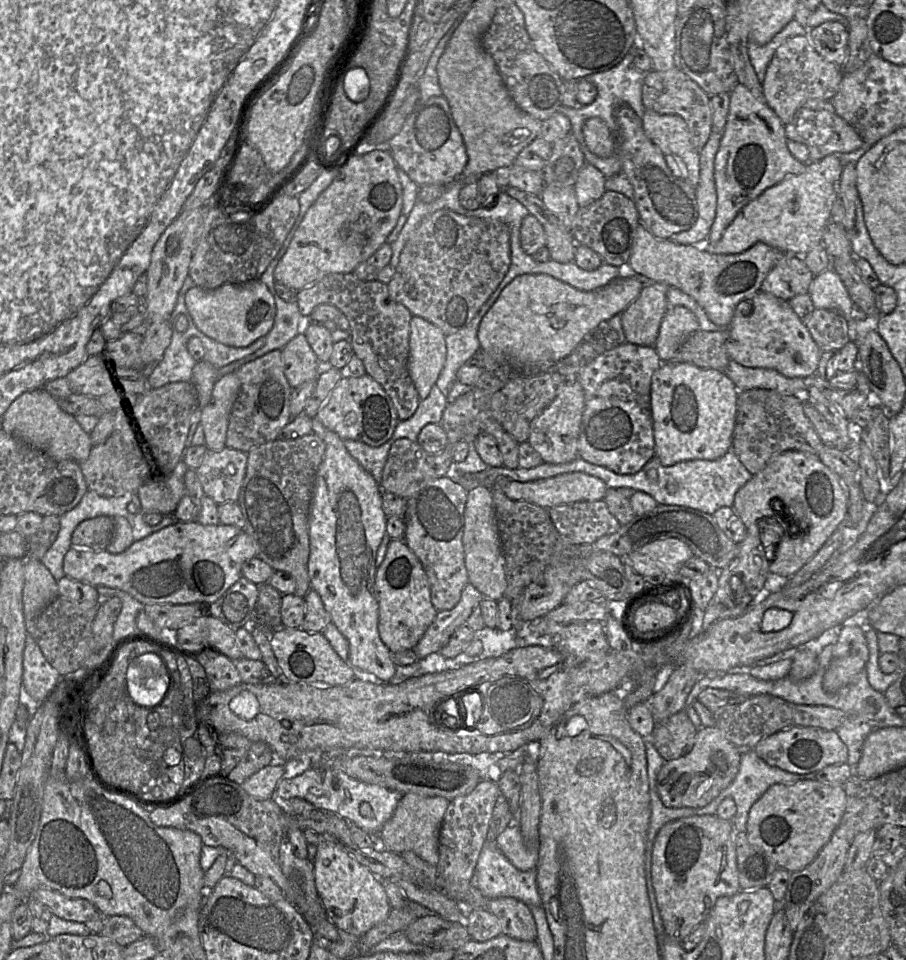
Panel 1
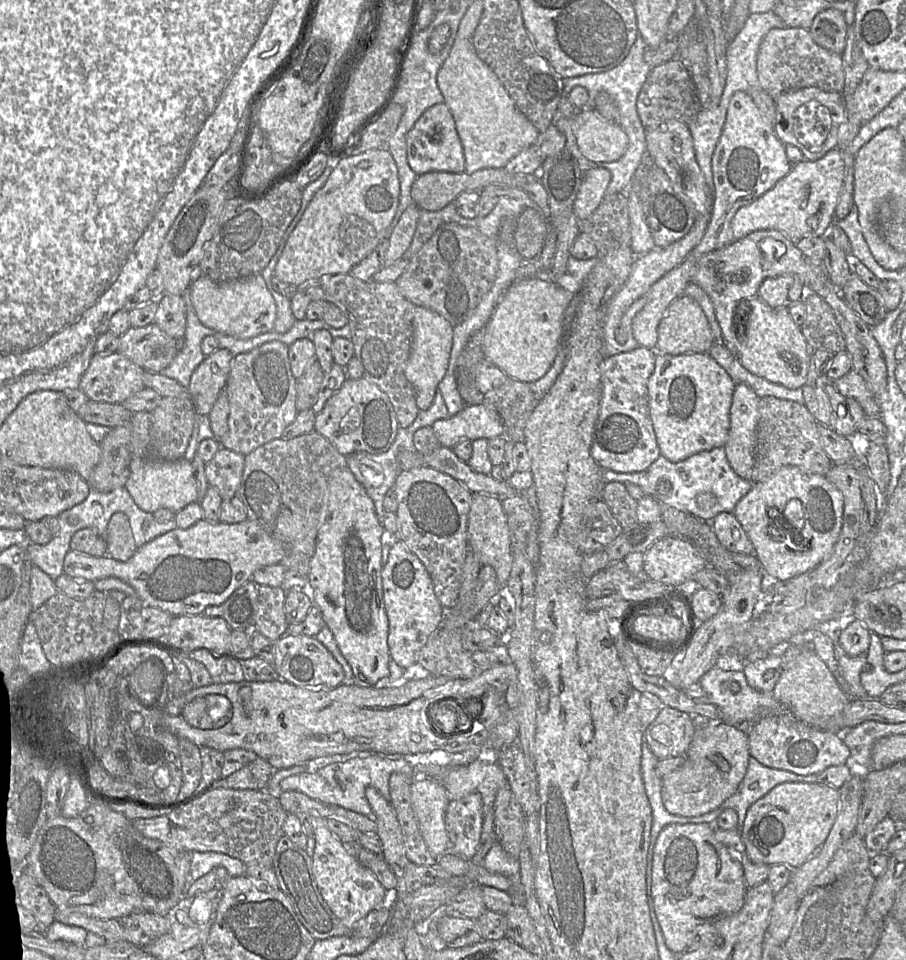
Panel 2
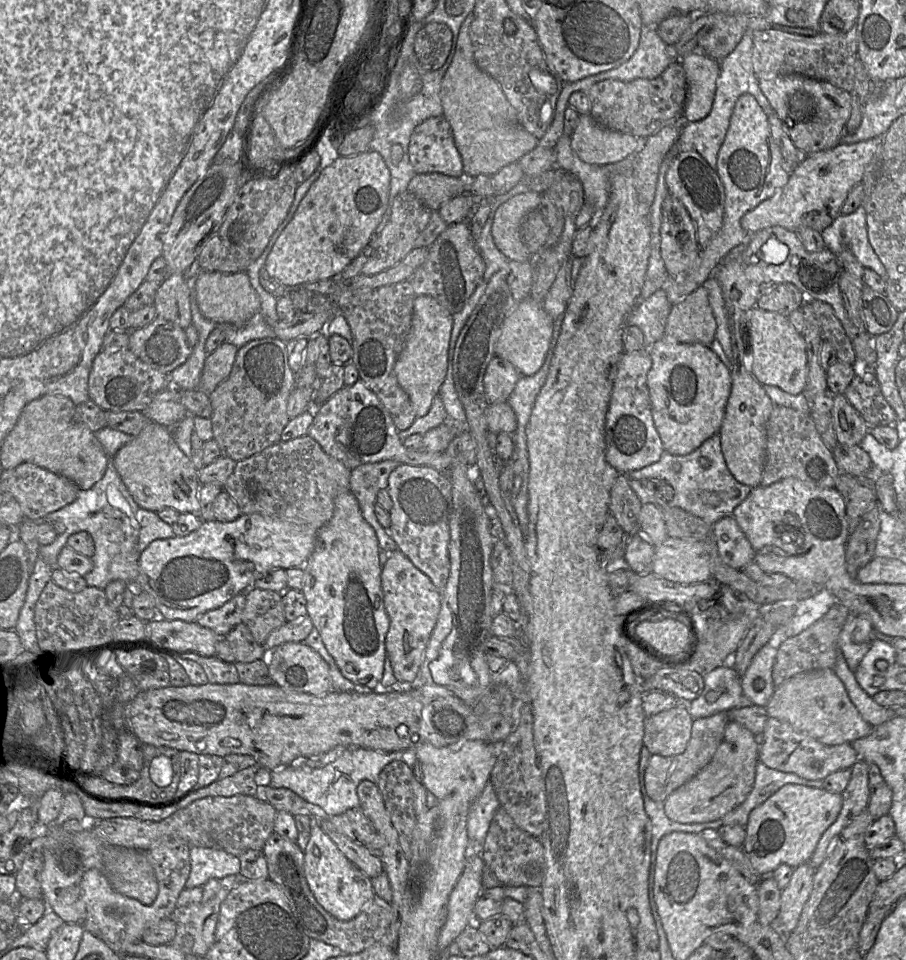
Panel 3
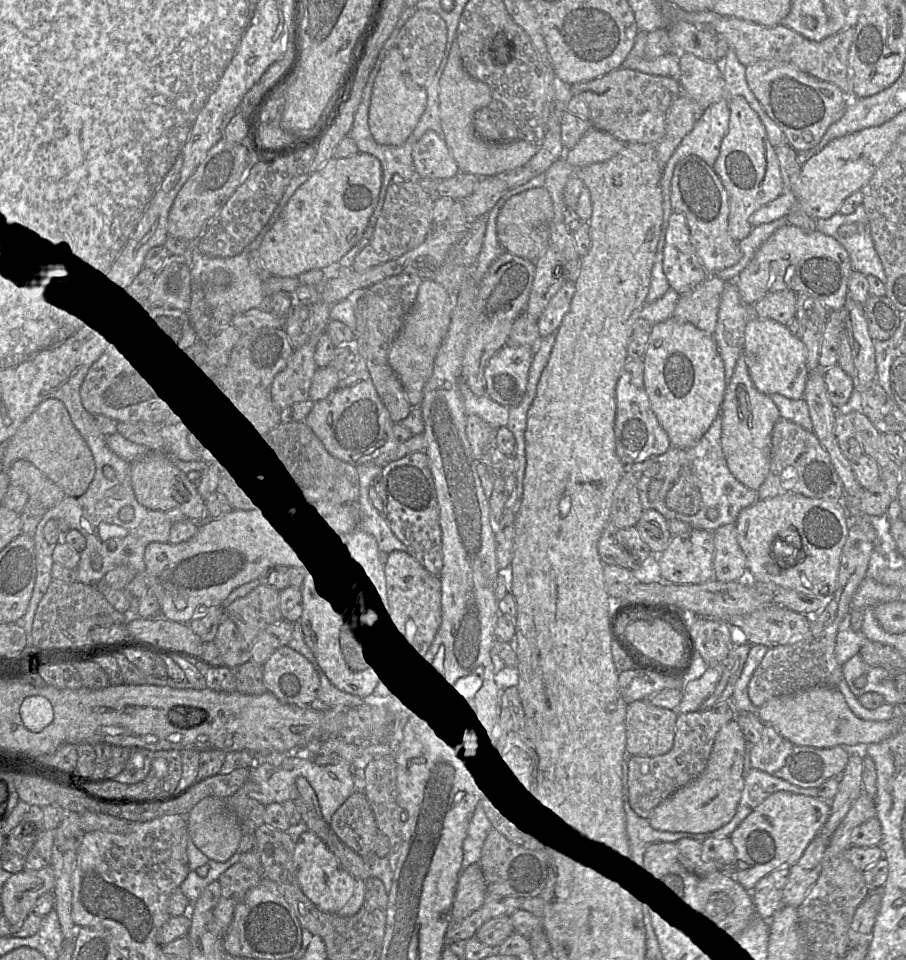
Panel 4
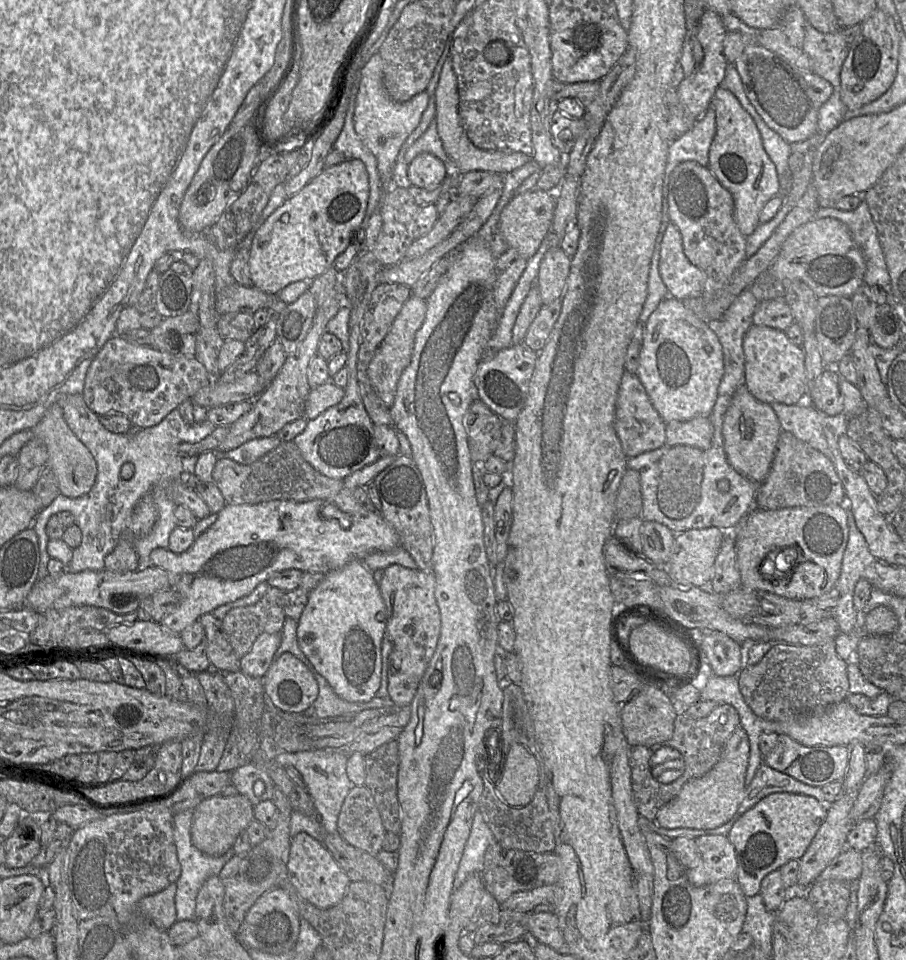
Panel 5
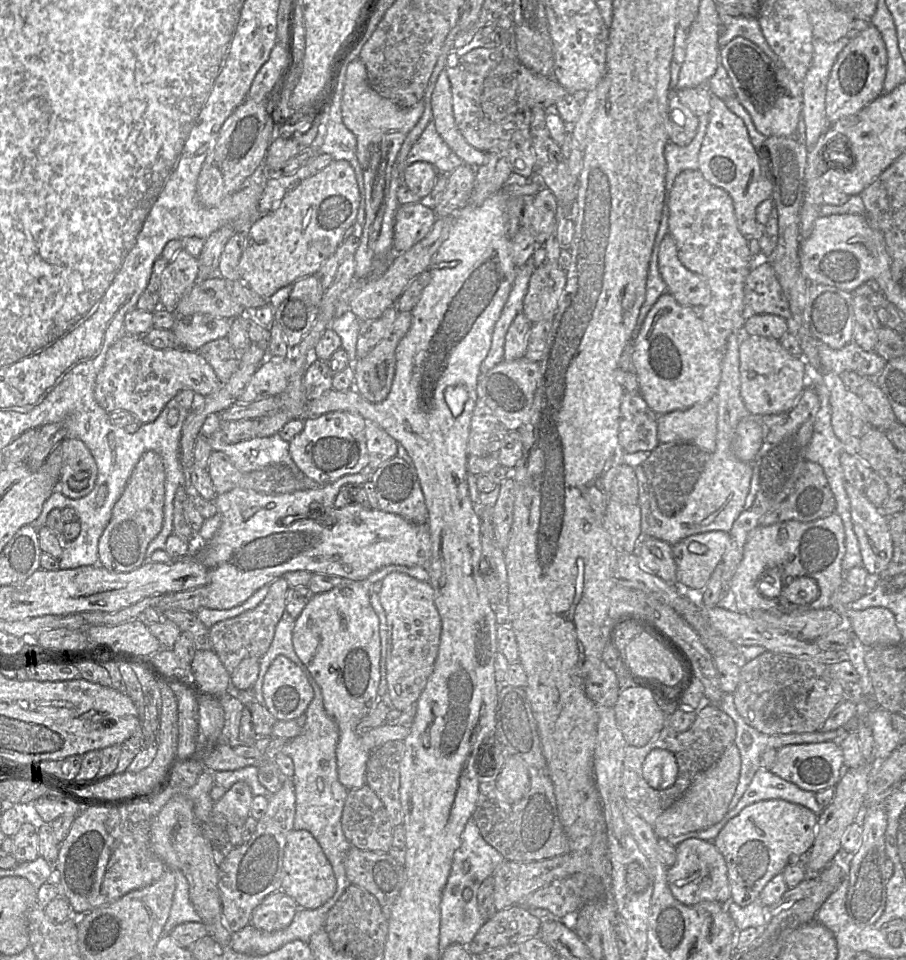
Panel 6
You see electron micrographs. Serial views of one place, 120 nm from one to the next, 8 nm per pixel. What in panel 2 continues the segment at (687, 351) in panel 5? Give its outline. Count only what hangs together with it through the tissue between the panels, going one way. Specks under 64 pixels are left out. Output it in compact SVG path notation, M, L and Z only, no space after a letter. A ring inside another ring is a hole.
M656 354L655 368L648 380L648 405L660 453L670 462L680 462L702 451L724 447L730 429L730 408L735 383L708 354Z

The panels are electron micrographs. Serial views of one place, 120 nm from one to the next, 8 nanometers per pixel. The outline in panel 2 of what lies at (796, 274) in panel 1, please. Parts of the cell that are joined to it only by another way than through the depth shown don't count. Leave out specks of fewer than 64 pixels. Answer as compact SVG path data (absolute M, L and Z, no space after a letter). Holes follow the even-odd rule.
M784 274L765 279L757 296L771 308L786 307L801 300L807 290L803 282L796 275Z

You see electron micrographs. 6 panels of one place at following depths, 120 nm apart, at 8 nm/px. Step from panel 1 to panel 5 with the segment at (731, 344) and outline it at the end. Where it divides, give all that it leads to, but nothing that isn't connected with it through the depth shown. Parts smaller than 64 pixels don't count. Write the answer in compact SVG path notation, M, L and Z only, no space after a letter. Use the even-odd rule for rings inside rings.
M751 325L743 339L743 351L745 386L758 401L769 405L775 402L795 405L805 401L808 396L805 353L802 346L793 344L784 331Z

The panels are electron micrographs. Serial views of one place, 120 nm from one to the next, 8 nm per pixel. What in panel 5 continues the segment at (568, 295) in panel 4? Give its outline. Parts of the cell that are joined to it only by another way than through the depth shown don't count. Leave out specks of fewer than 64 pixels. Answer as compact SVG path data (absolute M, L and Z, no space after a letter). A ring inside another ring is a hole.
M561 299L542 306L524 338L523 343L526 347L537 353L543 350L559 318L561 307Z

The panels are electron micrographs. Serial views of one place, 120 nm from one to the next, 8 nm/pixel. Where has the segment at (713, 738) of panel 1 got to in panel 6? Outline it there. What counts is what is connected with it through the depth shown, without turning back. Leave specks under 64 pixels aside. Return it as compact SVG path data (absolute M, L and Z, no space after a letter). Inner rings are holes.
M735 743L731 744L709 768L699 772L685 793L655 821L654 832L658 838L679 836L707 829L718 823L729 811L741 770L741 756Z

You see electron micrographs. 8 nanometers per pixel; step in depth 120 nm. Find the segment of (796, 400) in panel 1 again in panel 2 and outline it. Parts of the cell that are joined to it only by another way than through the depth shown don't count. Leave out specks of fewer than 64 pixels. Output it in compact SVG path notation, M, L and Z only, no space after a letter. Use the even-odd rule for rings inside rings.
M767 396L760 398L758 409L752 483L766 480L784 466L796 466L806 473L826 476L833 463L822 446L817 421L804 404Z

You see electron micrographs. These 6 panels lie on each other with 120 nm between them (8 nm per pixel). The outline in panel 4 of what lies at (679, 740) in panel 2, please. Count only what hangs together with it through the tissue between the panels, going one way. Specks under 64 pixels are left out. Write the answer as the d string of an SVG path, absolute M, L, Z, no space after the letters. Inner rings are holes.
M638 700L626 710L626 751L634 756L655 757L668 753L674 744L678 713Z

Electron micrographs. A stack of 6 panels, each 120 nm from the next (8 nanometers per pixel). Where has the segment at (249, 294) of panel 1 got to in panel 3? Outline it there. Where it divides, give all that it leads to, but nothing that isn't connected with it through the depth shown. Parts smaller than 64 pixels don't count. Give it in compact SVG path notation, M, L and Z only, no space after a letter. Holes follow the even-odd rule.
M201 271L196 282L196 299L205 318L215 323L242 326L260 311L260 297L245 272L224 274Z

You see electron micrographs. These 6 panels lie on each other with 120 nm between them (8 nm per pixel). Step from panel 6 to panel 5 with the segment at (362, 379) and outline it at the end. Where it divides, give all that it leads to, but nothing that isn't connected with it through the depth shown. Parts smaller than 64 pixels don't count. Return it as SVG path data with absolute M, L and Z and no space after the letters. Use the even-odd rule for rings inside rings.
M412 295L396 316L390 331L368 367L368 376L373 389L389 408L394 403L399 379L403 371L411 363L415 336L426 318L426 312L427 299Z

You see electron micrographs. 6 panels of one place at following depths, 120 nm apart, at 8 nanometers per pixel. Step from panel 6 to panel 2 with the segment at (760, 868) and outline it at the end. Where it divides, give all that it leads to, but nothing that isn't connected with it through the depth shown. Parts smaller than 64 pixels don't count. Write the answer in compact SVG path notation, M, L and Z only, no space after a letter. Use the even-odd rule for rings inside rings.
M783 783L755 802L740 830L746 851L759 864L797 869L826 841L839 812L838 789L819 783Z

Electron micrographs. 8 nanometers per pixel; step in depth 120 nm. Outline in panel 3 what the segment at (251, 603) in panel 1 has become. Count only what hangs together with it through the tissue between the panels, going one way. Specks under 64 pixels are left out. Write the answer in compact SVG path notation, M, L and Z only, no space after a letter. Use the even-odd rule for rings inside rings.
M241 593L219 608L207 611L196 619L196 623L214 631L221 638L241 623L246 603L246 593Z

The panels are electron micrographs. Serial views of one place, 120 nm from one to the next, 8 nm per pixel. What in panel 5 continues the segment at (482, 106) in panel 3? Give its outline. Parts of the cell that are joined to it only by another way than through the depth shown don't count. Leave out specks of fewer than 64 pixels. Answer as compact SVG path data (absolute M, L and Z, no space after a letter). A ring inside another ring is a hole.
M449 55L443 64L435 90L435 120L443 149L452 162L452 170L462 173L469 171L488 171L506 174L524 165L531 158L523 152L483 150L474 146L461 125L458 105L459 94L457 89L457 77L453 69L452 58Z

